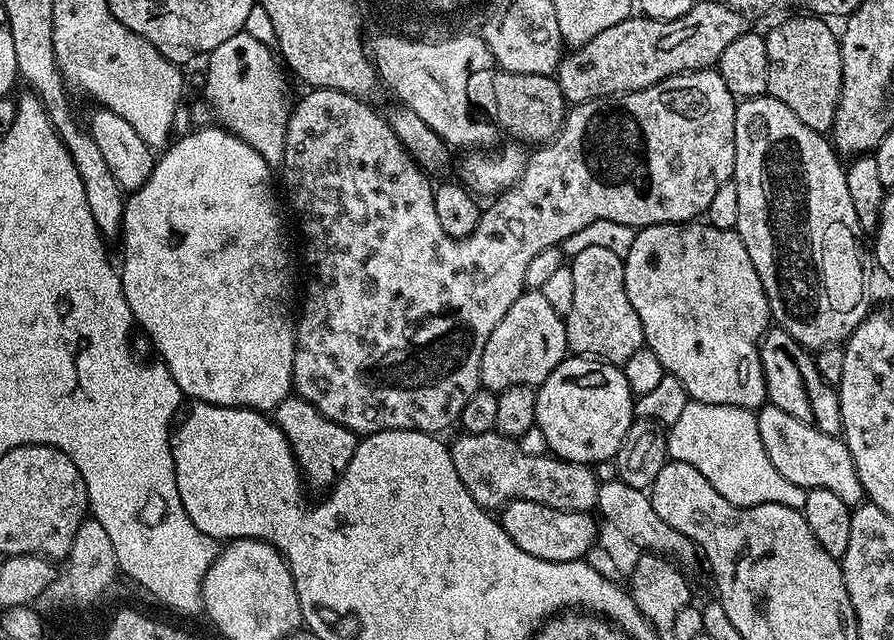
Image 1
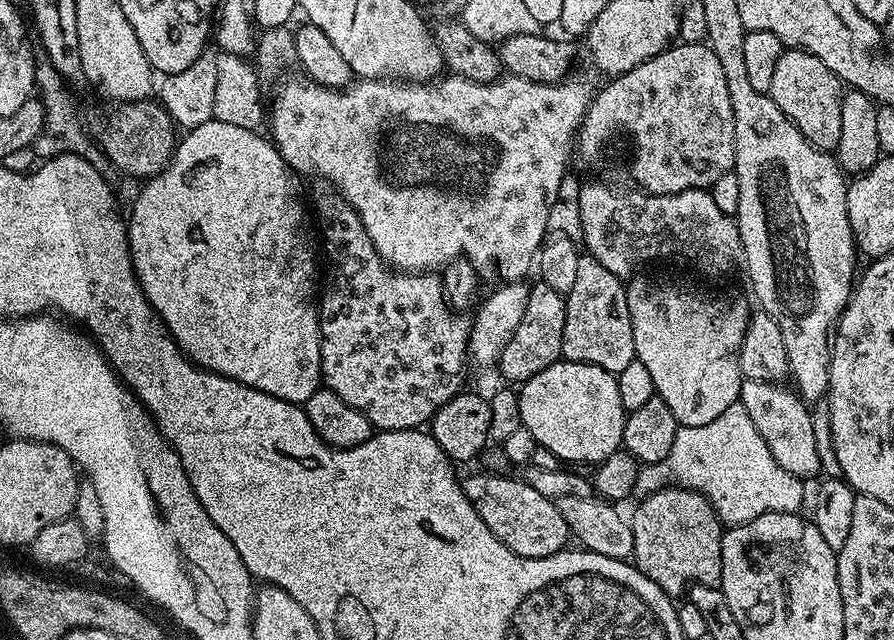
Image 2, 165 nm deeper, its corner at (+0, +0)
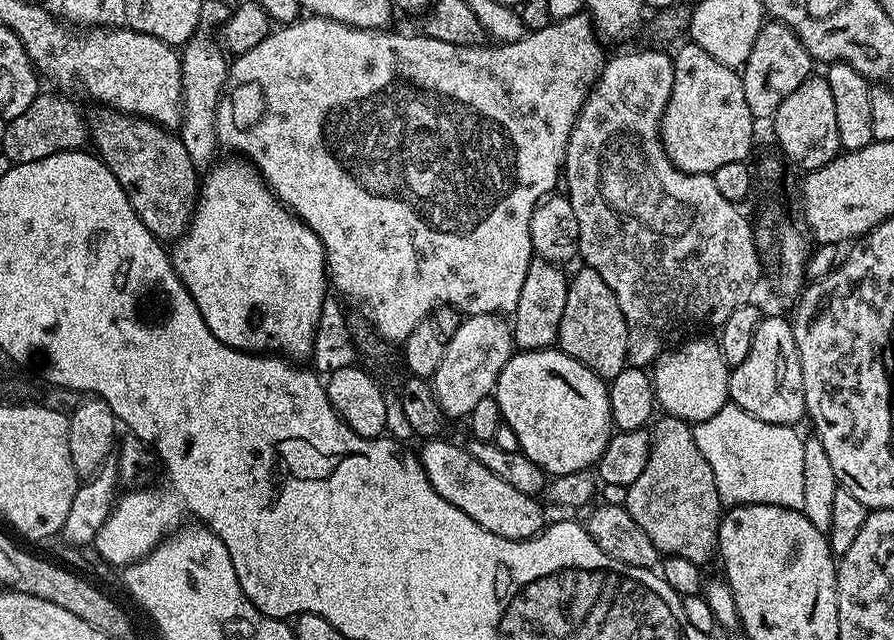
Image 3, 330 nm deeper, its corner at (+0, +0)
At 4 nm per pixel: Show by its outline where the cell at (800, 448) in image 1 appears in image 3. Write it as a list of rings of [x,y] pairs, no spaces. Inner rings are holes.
[[[765,315],[761,319],[758,330],[754,330],[750,342],[750,354],[746,362],[728,373],[728,398],[742,410],[754,414],[754,418],[762,418],[762,422],[775,424],[799,425],[799,420],[805,419],[804,387],[802,386],[802,362],[798,358],[798,346],[794,342],[791,323],[780,316]]]

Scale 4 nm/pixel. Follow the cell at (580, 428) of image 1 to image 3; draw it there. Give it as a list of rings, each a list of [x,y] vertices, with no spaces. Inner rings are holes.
[[[559,347],[543,348],[542,350],[534,350],[533,352],[513,351],[512,357],[506,362],[506,366],[502,366],[502,374],[498,374],[498,382],[494,389],[494,395],[503,423],[510,431],[516,435],[514,441],[515,447],[526,454],[526,458],[530,458],[530,462],[534,462],[534,466],[538,466],[549,477],[561,476],[562,474],[574,474],[583,468],[591,469],[593,465],[599,461],[604,455],[608,439],[614,435],[614,425],[612,423],[612,415],[610,414],[610,398],[608,397],[608,384],[595,376],[588,367],[582,362],[578,362],[574,358],[570,358],[565,352],[560,351]]]

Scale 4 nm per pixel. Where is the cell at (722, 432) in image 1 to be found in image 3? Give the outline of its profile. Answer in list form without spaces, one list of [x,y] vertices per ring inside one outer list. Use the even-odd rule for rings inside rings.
[[[731,402],[724,404],[722,410],[714,414],[714,418],[698,422],[692,433],[698,442],[698,450],[702,450],[702,458],[706,458],[706,462],[710,462],[710,470],[714,470],[714,486],[718,486],[721,505],[769,504],[799,510],[804,497],[802,452],[805,437],[799,436],[796,431],[791,424],[762,422],[762,418],[754,418],[754,414]]]

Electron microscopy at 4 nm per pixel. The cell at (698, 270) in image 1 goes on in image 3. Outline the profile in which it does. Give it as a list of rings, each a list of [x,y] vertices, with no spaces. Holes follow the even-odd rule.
[[[688,340],[681,348],[665,351],[651,369],[652,385],[656,391],[656,403],[669,416],[676,416],[695,426],[706,418],[714,418],[722,406],[729,403],[728,398],[728,363],[722,358],[720,345],[712,340]]]

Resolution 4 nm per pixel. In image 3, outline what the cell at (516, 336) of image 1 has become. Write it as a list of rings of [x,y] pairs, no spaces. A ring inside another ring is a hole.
[[[534,258],[526,270],[526,278],[522,281],[522,294],[518,294],[518,306],[511,313],[513,345],[521,352],[533,352],[543,348],[551,348],[560,339],[562,326],[562,310],[566,310],[566,294],[568,293],[569,273],[558,264],[548,260]]]

